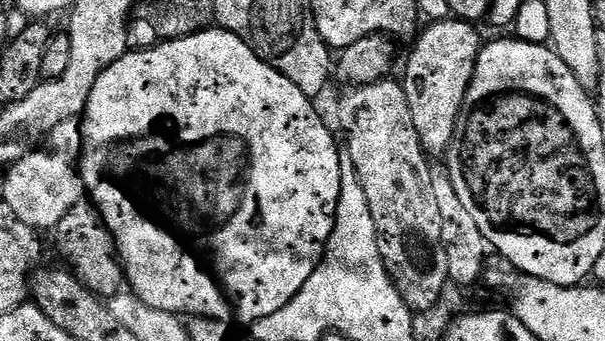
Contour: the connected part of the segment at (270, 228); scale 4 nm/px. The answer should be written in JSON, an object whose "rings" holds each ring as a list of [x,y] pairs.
{"rings":[[[210,27],[149,48],[153,49],[124,53],[115,63],[111,63],[111,67],[101,72],[91,91],[81,115],[82,158],[79,172],[84,188],[113,237],[128,288],[143,303],[176,315],[181,313],[180,309],[194,309],[194,314],[214,317],[226,323],[232,322],[232,317],[238,317],[245,323],[261,320],[279,311],[295,297],[317,269],[325,252],[325,244],[335,223],[341,186],[343,153],[338,138],[337,141],[333,138],[332,131],[325,126],[324,119],[317,114],[314,102],[306,93],[299,91],[299,87],[285,77],[284,72],[260,57],[243,38],[226,29]]]}

